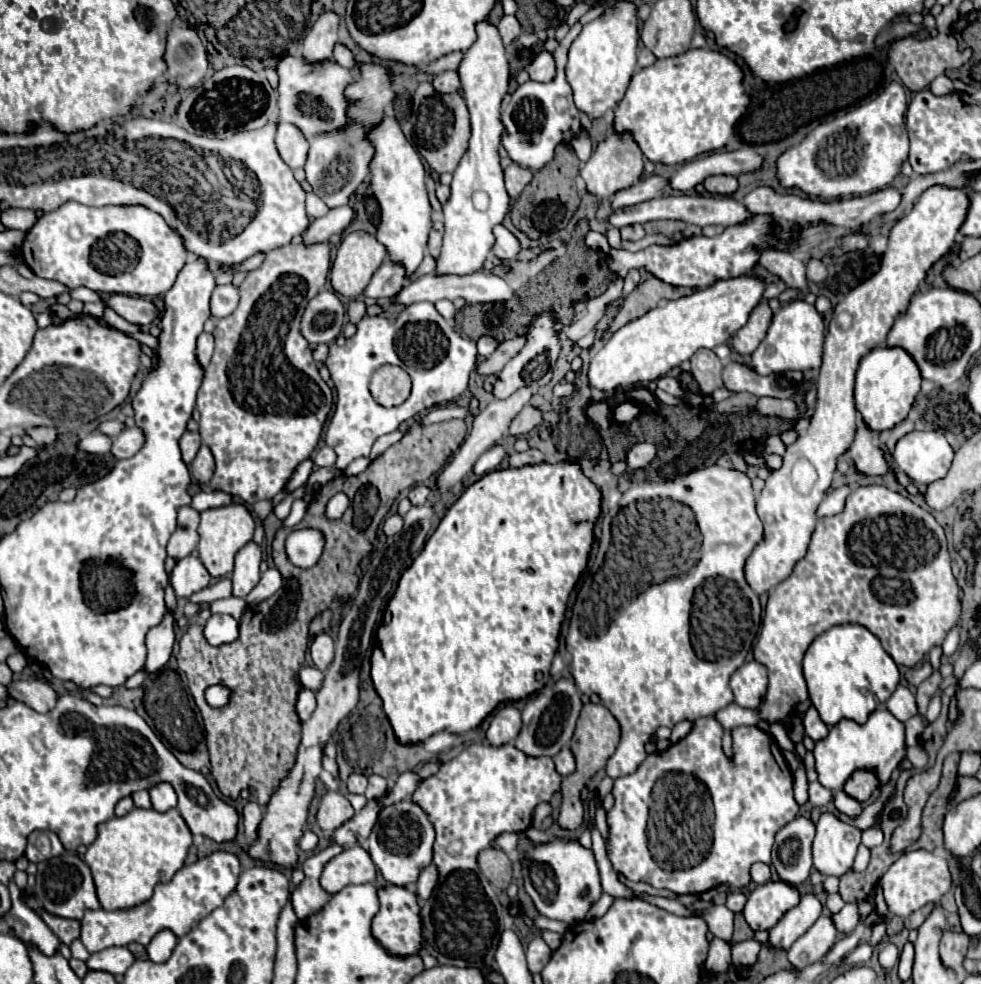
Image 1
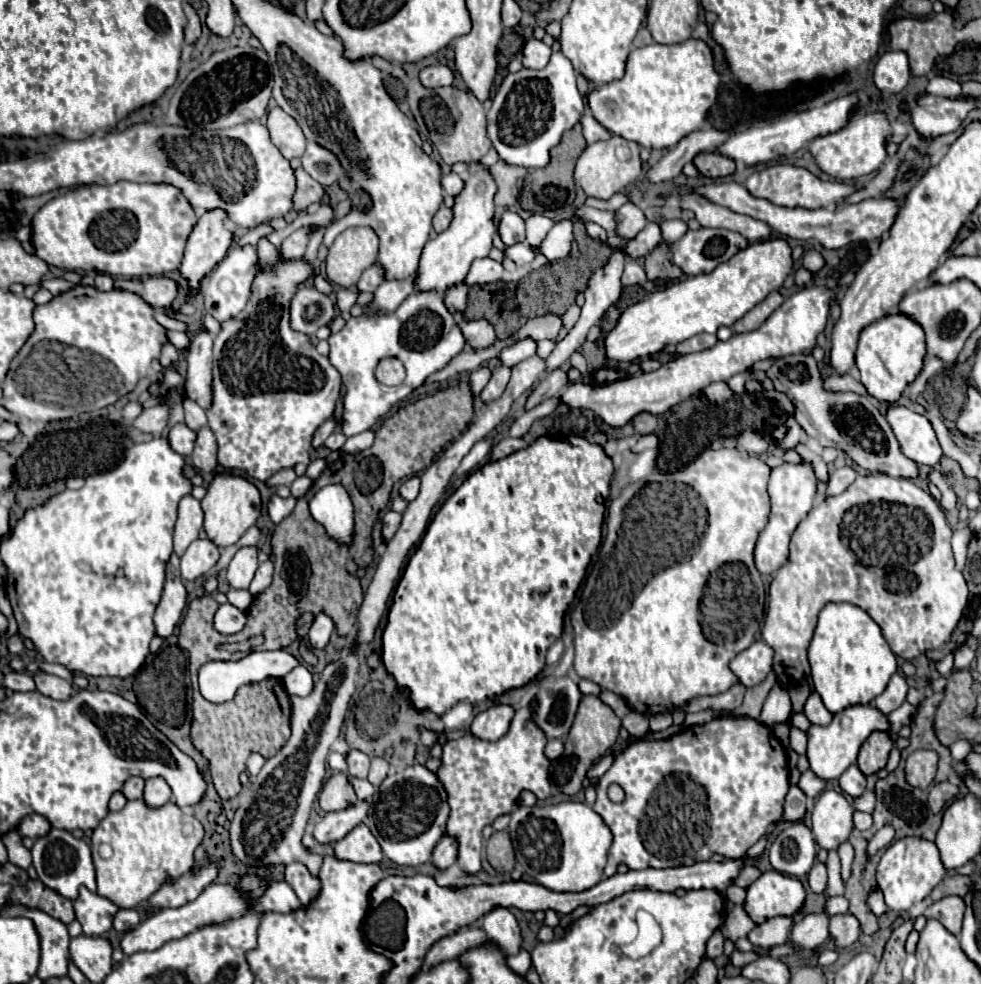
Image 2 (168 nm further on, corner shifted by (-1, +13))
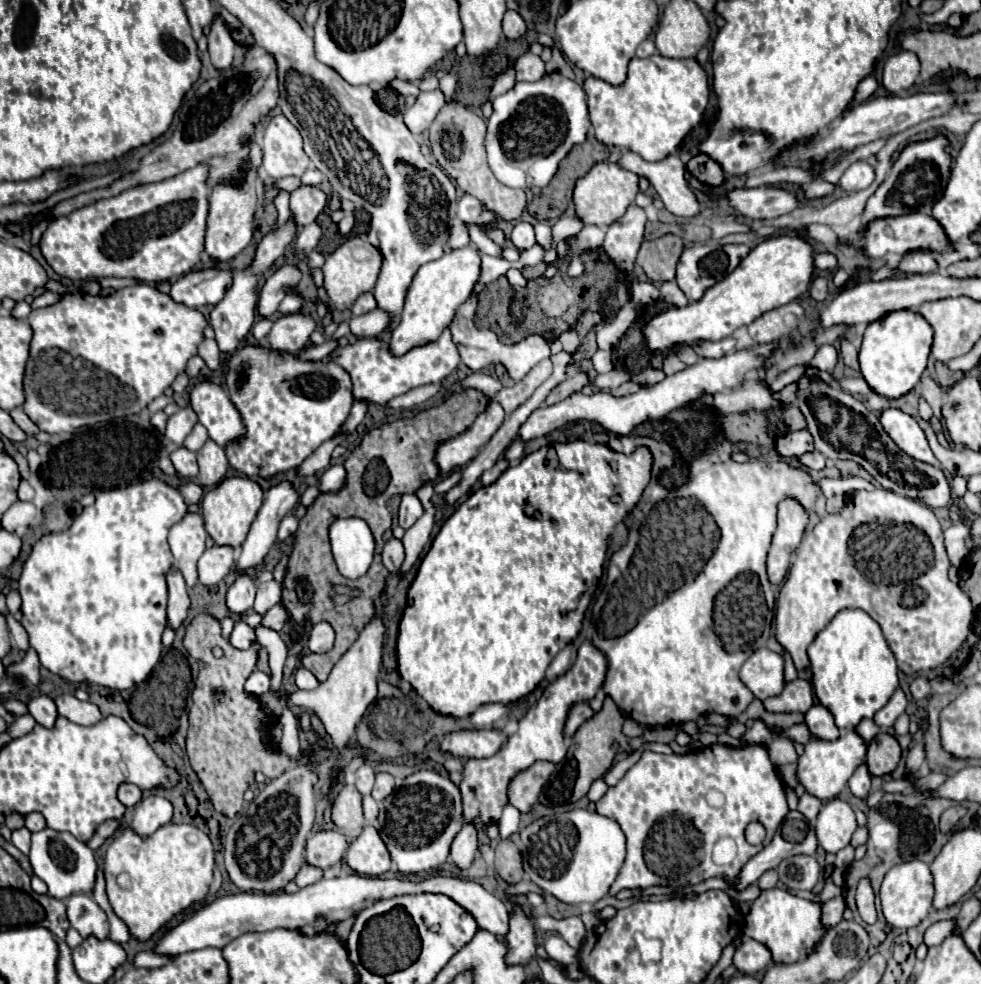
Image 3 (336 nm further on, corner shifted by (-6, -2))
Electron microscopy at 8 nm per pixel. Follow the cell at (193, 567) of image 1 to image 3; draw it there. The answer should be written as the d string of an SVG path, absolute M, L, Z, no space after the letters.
M212 546L198 560L200 584L214 586L224 580L234 566L234 548L228 546Z

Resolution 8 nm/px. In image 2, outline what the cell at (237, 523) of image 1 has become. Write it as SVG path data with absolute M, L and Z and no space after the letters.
M217 475L207 489L207 495L201 499L201 507L205 511L207 539L217 547L229 547L237 543L251 525L255 525L261 513L261 497L257 487L247 479L235 475Z

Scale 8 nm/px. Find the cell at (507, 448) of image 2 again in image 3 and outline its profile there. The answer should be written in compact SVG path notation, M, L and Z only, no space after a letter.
M500 458L488 472L484 472L482 474L482 478L480 478L480 482L482 482L482 486L490 486L492 482L496 482L498 480L498 476L504 472L508 468L508 462L504 460L504 458Z

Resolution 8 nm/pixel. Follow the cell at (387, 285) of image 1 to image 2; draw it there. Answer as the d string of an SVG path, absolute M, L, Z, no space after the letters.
M373 263L367 271L363 271L363 275L361 275L359 283L357 283L357 289L359 291L375 291L383 281L385 281L383 267L379 263Z

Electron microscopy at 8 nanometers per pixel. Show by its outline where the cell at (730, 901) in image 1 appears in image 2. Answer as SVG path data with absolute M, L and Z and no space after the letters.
M745 863L745 867L741 869L741 873L739 873L739 877L733 881L733 885L741 887L741 889L747 889L759 875L761 875L761 871L759 871L755 865Z

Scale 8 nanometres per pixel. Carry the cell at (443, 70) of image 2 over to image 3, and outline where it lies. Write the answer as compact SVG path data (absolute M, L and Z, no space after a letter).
M440 90L420 92L414 106L408 108L402 114L404 124L408 126L408 130L412 134L422 134L422 132L426 132L430 128L432 120L436 118L436 114L440 112L442 106L444 106L444 94Z

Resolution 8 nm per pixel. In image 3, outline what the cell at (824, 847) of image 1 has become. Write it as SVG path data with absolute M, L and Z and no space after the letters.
M840 798L828 800L816 820L816 836L826 852L836 854L850 844L854 830L858 828L854 810Z

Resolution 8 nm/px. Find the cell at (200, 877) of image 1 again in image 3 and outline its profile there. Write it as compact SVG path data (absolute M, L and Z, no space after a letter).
M72 894L66 900L66 914L70 920L70 926L80 932L82 938L94 934L96 938L104 940L108 938L108 916L106 912L96 904L92 894Z

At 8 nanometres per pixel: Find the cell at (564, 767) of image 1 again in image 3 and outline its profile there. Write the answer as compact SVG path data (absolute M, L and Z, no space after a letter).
M536 762L532 768L526 768L508 784L508 800L512 806L516 806L520 812L528 812L532 804L536 804L538 794L542 792L552 774L555 773L555 764L552 762Z

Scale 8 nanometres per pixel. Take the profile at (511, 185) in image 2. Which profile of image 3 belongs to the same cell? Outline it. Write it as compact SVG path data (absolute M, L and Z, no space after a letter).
M456 102L446 104L436 120L430 126L430 144L432 154L436 156L438 164L446 170L446 174L456 180L456 184L462 188L462 192L476 196L480 202L484 202L490 210L498 212L504 220L516 220L520 218L522 210L526 208L526 194L524 190L508 188L496 180L496 176L490 172L486 162L486 150L484 150L484 136L486 136L486 120L474 114L472 110L458 106Z

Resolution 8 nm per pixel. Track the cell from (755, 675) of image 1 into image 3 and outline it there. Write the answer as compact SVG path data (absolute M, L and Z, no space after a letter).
M758 648L744 662L740 680L760 700L778 696L784 688L784 658L768 648Z

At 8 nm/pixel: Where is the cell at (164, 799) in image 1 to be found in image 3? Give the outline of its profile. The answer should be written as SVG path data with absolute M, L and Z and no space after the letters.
M154 794L142 798L142 802L136 804L128 828L132 828L138 836L150 836L152 832L156 832L156 828L168 824L170 818L172 818L172 804L166 798Z

